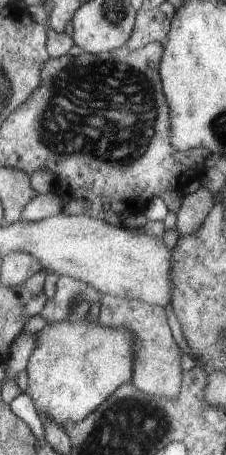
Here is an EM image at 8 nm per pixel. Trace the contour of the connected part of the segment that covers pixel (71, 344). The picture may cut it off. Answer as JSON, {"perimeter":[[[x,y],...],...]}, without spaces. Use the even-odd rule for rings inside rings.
{"perimeter":[[[85,317],[83,321],[75,321],[75,323],[49,323],[35,335],[35,339],[37,339],[37,347],[29,355],[29,363],[25,369],[27,371],[25,395],[31,397],[33,407],[47,421],[55,421],[61,427],[67,423],[81,423],[121,385],[131,383],[135,339],[127,329],[105,329],[97,323],[87,321]]]}

